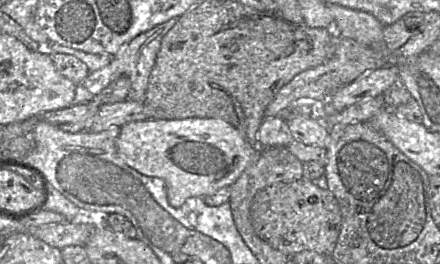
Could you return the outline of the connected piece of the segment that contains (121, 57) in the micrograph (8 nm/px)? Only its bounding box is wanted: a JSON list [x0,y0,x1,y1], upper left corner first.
[81,18,178,101]

